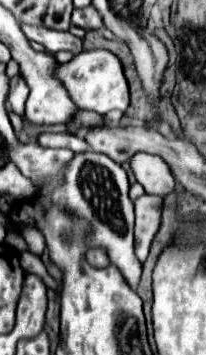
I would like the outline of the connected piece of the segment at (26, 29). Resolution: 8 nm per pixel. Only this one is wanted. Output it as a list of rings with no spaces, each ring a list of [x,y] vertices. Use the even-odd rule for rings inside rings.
[[[22,24],[22,32],[26,34],[28,40],[40,42],[50,54],[56,54],[60,50],[80,54],[82,52],[82,42],[70,32],[58,32],[58,30],[48,30],[44,26],[26,26]]]

